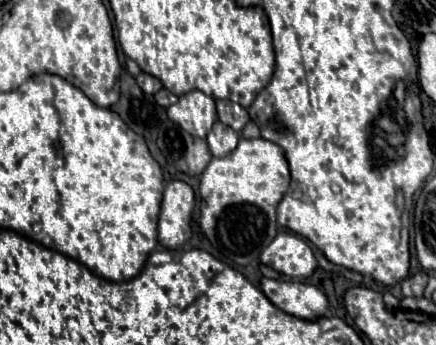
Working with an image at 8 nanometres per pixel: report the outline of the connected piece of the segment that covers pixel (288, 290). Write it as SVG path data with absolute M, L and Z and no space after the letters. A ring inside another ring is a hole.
M262 278L260 288L280 310L304 320L320 318L328 306L326 296L312 284Z

